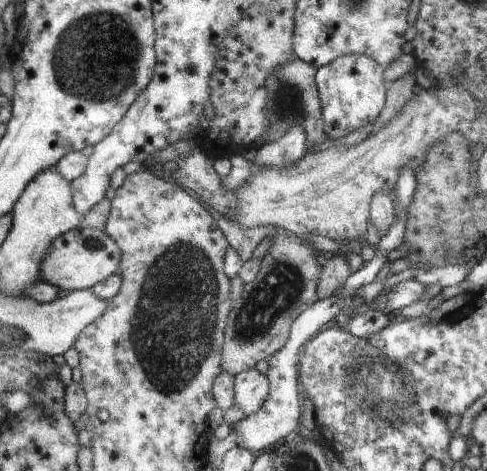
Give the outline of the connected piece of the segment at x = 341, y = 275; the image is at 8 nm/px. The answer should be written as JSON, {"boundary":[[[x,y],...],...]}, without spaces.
{"boundary":[[[337,254],[326,257],[326,261],[322,265],[319,277],[319,286],[317,286],[317,294],[319,299],[325,299],[331,295],[335,295],[349,278],[352,270],[343,254]]]}

